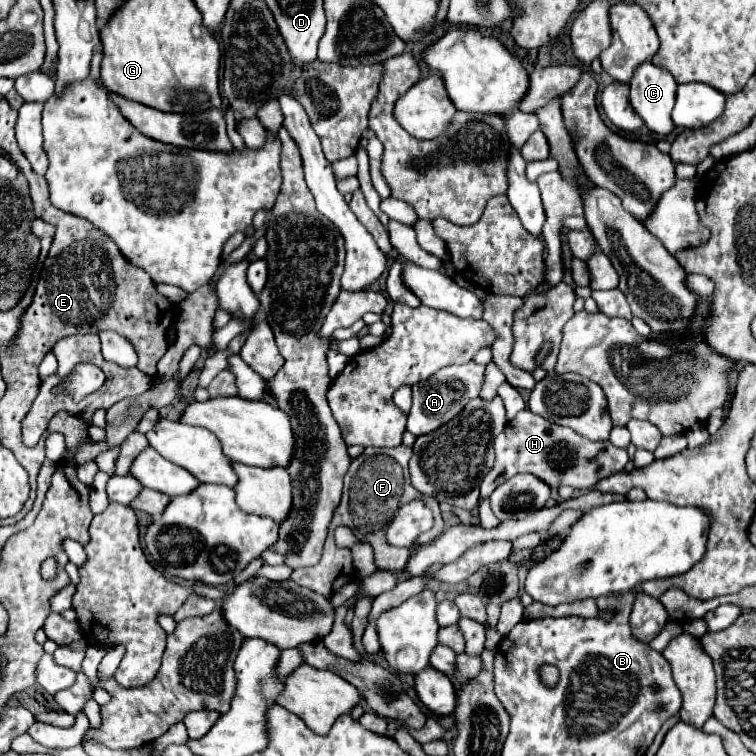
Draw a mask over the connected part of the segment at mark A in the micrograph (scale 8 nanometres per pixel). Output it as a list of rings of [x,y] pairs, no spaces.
[[[470,361],[464,365],[444,367],[432,379],[428,379],[424,383],[416,383],[412,389],[414,391],[414,399],[412,399],[414,403],[412,403],[412,409],[408,415],[408,431],[416,437],[426,435],[426,433],[436,431],[438,427],[442,427],[450,419],[454,419],[470,399],[478,397],[482,379],[484,379],[484,367]]]

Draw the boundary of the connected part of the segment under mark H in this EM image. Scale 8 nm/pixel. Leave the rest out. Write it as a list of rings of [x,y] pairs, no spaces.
[[[524,409],[514,417],[504,431],[494,439],[496,461],[492,469],[484,475],[480,485],[480,495],[490,497],[490,493],[506,479],[518,473],[530,473],[546,481],[552,489],[570,485],[574,489],[592,489],[600,479],[618,473],[628,463],[626,449],[614,447],[610,441],[588,441],[570,427],[556,425],[544,417],[538,417],[530,409]]]

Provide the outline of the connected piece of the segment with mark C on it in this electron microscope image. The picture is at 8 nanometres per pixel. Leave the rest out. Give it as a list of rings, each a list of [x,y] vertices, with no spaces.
[[[648,61],[636,69],[630,89],[630,103],[644,119],[646,127],[658,135],[670,135],[676,129],[670,117],[678,89],[674,77],[670,77],[666,69],[658,69]]]

